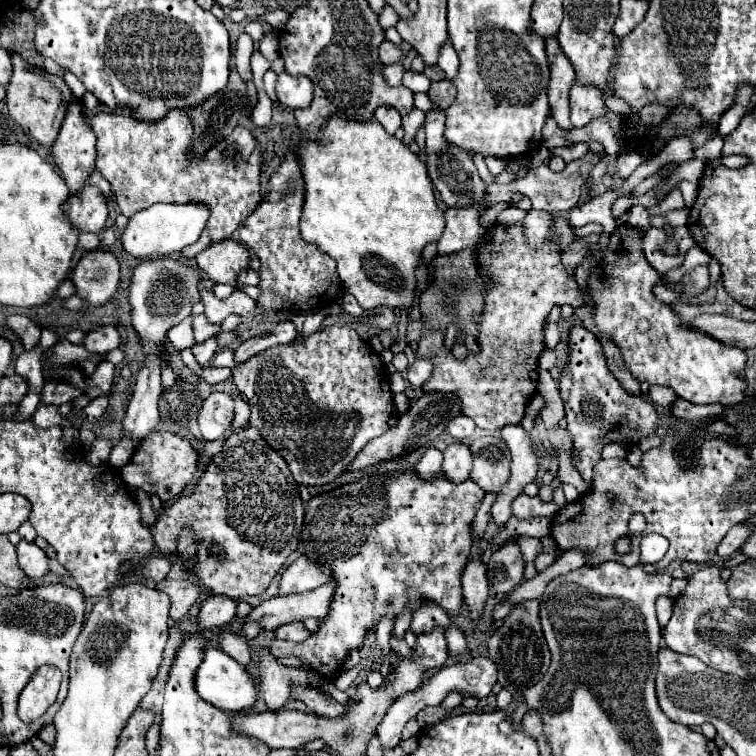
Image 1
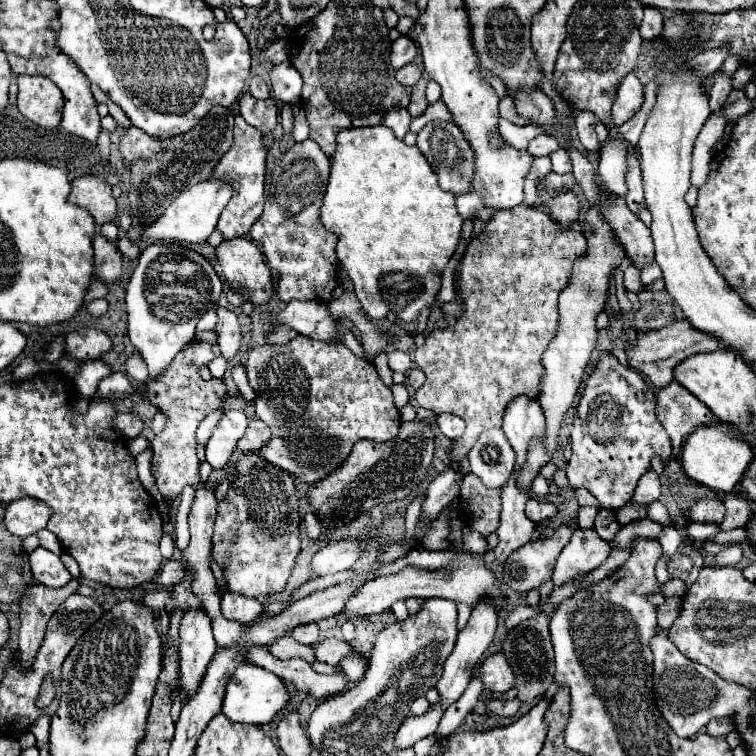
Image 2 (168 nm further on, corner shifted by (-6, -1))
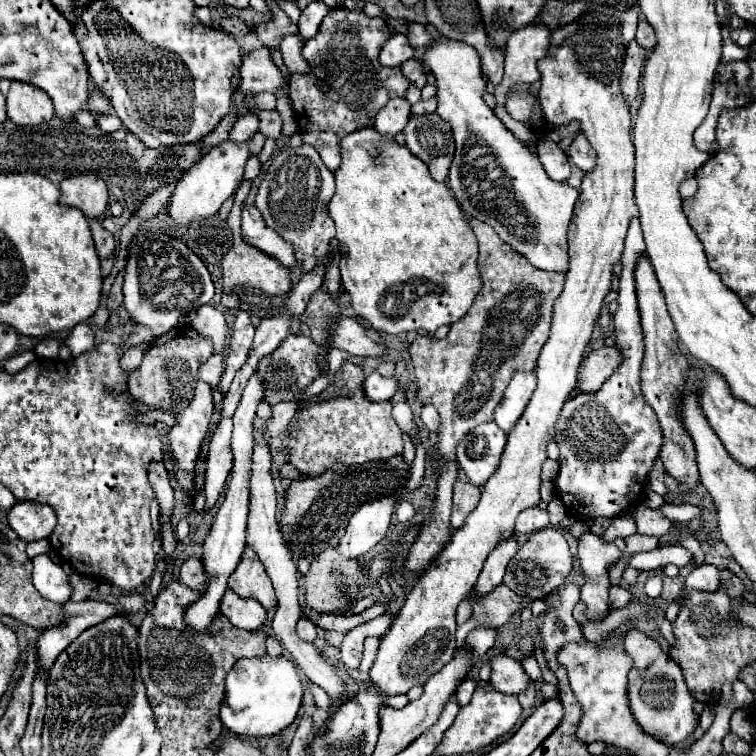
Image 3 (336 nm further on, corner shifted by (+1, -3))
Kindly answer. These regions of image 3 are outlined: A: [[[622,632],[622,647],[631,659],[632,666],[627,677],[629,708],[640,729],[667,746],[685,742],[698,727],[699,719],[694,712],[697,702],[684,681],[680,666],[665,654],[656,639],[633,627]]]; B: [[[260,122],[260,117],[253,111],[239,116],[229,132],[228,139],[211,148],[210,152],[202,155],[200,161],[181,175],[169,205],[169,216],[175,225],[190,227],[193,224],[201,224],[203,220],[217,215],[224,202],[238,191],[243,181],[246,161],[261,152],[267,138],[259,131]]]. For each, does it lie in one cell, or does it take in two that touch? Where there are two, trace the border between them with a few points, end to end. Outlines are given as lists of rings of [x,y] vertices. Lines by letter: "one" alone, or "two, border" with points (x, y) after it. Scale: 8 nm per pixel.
A: one
B: two, border (258, 131), (247, 140), (240, 142), (228, 139)

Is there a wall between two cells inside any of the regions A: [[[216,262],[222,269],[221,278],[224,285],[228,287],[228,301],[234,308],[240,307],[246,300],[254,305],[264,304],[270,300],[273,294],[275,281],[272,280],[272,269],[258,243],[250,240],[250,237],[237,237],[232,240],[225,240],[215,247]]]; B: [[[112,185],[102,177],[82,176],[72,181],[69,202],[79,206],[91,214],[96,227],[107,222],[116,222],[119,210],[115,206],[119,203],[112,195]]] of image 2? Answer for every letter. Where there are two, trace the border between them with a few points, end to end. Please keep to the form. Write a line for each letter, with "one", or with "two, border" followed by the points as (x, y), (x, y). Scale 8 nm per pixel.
A: one
B: one

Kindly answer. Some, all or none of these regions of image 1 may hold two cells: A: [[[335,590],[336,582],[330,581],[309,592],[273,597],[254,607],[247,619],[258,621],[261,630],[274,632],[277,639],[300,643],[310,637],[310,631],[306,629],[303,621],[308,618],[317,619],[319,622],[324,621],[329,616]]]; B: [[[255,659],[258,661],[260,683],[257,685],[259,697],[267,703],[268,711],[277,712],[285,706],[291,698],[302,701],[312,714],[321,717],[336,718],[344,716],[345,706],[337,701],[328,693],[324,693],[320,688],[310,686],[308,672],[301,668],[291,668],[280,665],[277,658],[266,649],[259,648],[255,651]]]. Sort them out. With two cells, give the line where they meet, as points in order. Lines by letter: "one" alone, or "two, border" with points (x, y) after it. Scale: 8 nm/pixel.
A: two, border (302, 622), (286, 622), (273, 631)
B: two, border (310, 686), (295, 685), (291, 689), (292, 697)

